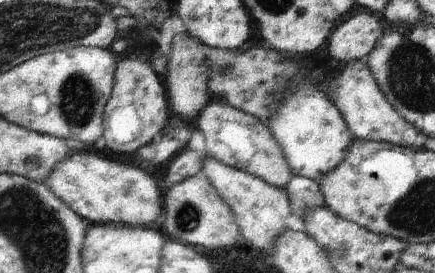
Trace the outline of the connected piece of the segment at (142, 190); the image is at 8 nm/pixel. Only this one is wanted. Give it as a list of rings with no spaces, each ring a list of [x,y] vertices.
[[[88,150],[68,155],[66,161],[60,161],[52,169],[44,183],[74,213],[93,224],[152,225],[162,215],[164,195],[160,194],[152,174],[134,164],[126,165]]]

